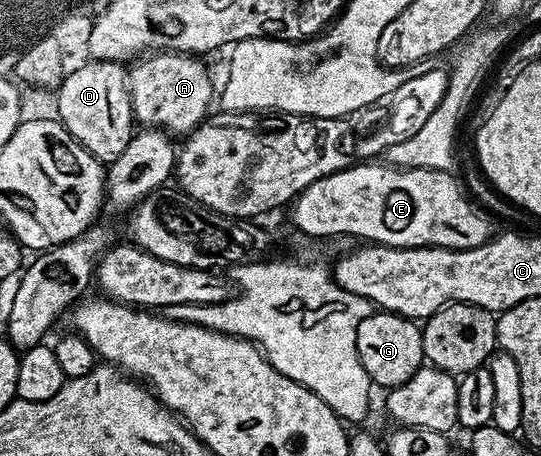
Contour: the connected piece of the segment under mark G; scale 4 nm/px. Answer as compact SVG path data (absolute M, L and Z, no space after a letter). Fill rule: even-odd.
M372 312L360 320L360 328L356 328L356 352L360 356L360 364L364 364L364 372L368 372L375 387L393 388L404 384L412 380L412 376L424 365L419 323L401 318L399 314Z

